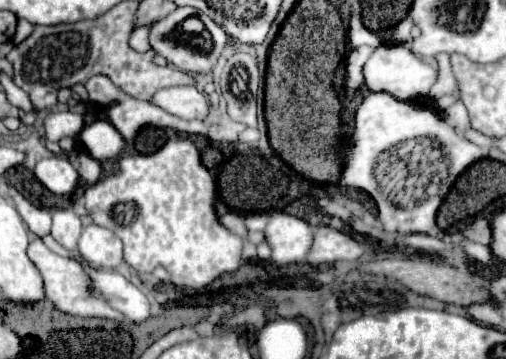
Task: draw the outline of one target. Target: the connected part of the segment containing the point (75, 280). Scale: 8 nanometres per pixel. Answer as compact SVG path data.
M34 239L30 243L28 257L32 259L32 263L42 273L48 301L52 301L60 311L64 311L68 315L74 315L74 317L100 317L100 319L114 319L114 321L124 321L126 319L120 311L114 311L108 303L102 303L102 299L90 295L90 275L86 275L86 271L82 269L82 265L78 261L52 253L42 243L42 239Z

